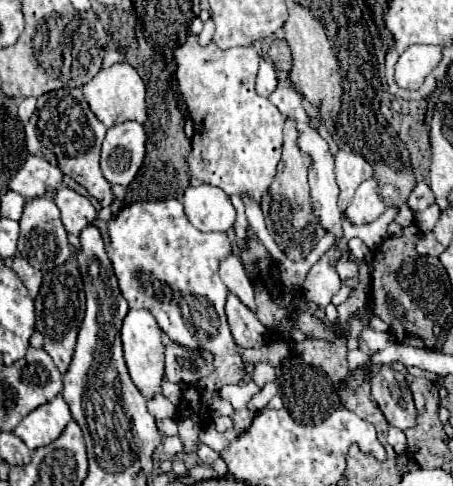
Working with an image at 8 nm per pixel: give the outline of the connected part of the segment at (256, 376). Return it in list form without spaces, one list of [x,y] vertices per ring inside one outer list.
[[[257,363],[257,365],[253,365],[251,381],[255,381],[259,389],[263,389],[263,387],[265,387],[265,383],[275,381],[275,377],[277,377],[275,367],[269,367],[269,363]]]

